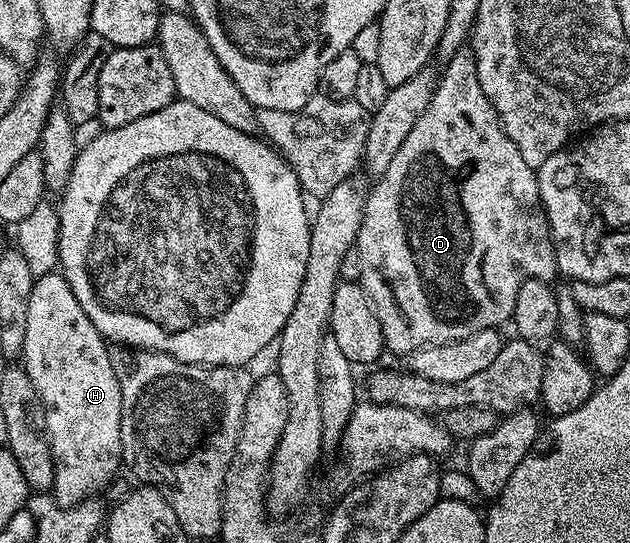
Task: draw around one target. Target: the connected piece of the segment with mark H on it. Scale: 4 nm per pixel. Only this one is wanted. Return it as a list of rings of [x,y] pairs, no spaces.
[[[55,270],[37,277],[32,286],[32,295],[28,297],[28,331],[24,333],[24,346],[20,357],[21,363],[26,369],[28,378],[32,378],[32,386],[36,386],[36,394],[40,394],[42,405],[46,411],[46,429],[48,430],[48,438],[50,439],[50,449],[52,450],[52,462],[54,463],[54,487],[52,495],[59,504],[69,506],[78,504],[82,500],[89,500],[97,497],[98,492],[102,492],[106,487],[113,485],[116,478],[118,468],[123,467],[122,463],[122,442],[120,440],[120,424],[122,422],[122,399],[120,398],[120,372],[110,361],[110,352],[107,341],[96,330],[96,326],[92,326],[92,322],[88,318],[88,314],[84,314],[84,306],[80,306],[80,302],[76,302],[76,294],[72,294],[72,286],[68,286],[68,282],[62,277],[61,271]]]

